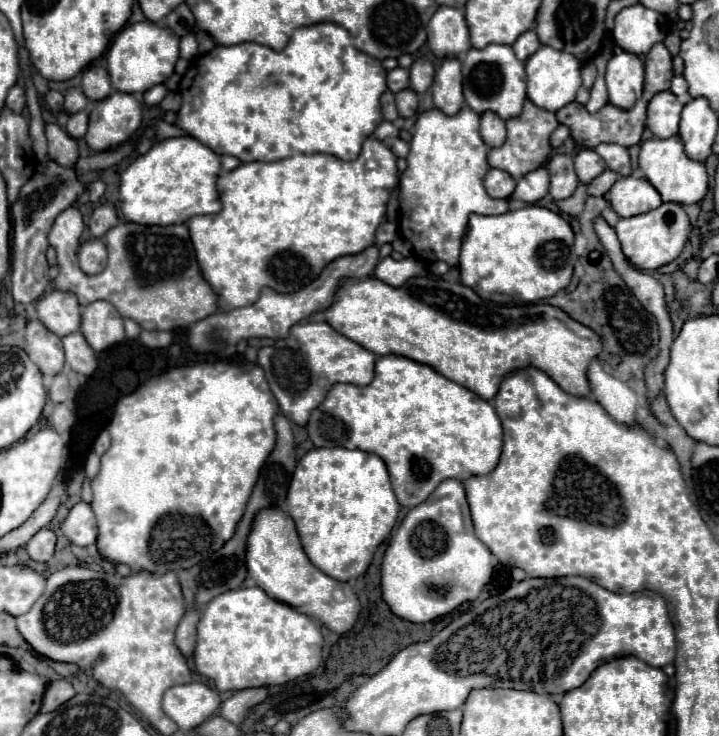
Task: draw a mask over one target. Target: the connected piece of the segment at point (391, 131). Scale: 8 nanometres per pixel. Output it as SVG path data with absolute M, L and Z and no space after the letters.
M384 121L384 123L380 123L378 129L374 131L374 137L380 139L380 141L384 141L384 139L388 139L388 137L398 137L398 129L396 129L390 121Z

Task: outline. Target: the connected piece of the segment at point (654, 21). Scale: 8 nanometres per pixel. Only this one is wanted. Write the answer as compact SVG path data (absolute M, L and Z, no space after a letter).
M636 3L616 15L616 43L630 53L648 53L654 43L664 41L662 17L658 11Z

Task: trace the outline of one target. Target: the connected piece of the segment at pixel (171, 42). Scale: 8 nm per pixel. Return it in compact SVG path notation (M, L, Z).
M134 23L124 27L110 45L108 51L108 73L112 87L122 93L144 93L146 89L164 83L172 73L178 61L178 43L180 39L170 33L170 29L162 29L156 23Z

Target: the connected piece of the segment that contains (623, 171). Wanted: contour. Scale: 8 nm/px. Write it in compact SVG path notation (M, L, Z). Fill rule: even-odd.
M600 143L594 147L594 151L606 161L608 169L620 173L620 175L630 175L630 157L628 157L628 149L622 145L614 145L614 143Z

